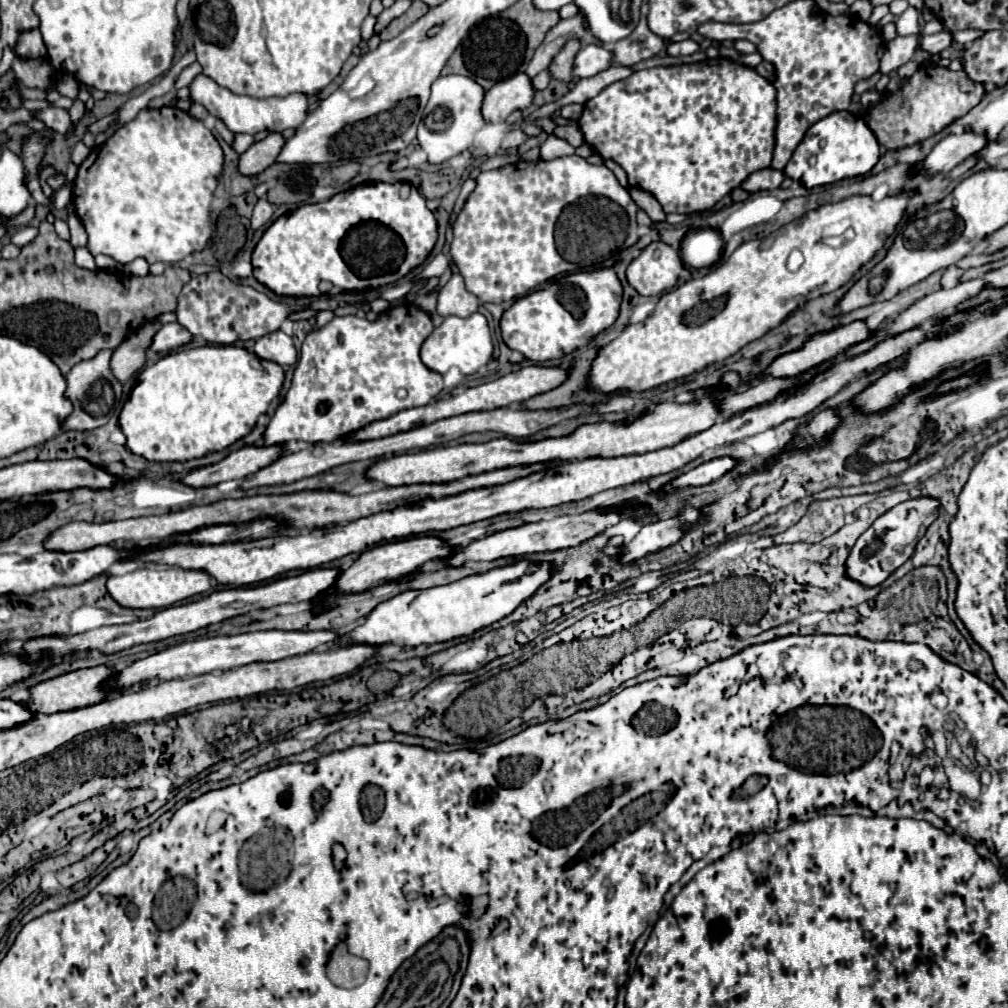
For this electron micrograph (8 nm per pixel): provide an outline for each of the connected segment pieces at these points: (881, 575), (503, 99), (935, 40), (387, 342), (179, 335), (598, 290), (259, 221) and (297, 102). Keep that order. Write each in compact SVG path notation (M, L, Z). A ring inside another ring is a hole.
M931 498L907 500L907 502L901 502L895 508L887 510L883 516L879 516L869 526L869 530L865 530L857 538L855 546L851 548L851 552L845 560L847 578L851 578L853 582L859 582L861 586L867 586L867 588L879 586L881 582L885 582L899 566L903 566L911 558L915 544L925 534L929 524L935 520L937 512L939 512L939 502L931 500Z
M515 74L495 84L483 102L483 118L487 122L505 122L515 110L525 110L535 96L533 82L527 74Z
M941 30L931 36L923 36L923 40L919 44L919 48L927 50L929 54L939 54L941 50L945 50L949 46L951 46L951 36L947 36L947 30Z
M413 302L387 308L375 322L357 316L341 316L313 330L301 346L291 388L265 430L265 444L271 446L291 440L309 444L335 442L375 420L389 418L407 408L429 404L429 400L443 390L441 374L429 370L419 358L419 346L431 332L431 316Z
M171 322L171 324L163 324L163 328L155 334L153 344L151 344L151 352L171 352L177 350L185 344L189 344L193 340L193 334L183 328L179 322Z
M611 268L567 274L551 282L547 288L519 298L509 310L503 312L503 340L511 350L521 352L533 362L563 358L565 354L587 346L591 338L617 320L621 294L621 282Z
M259 198L259 202L253 208L253 216L251 216L251 228L261 228L265 224L271 222L273 216L273 206L267 202L267 198Z
M197 74L189 84L189 94L195 104L201 104L209 110L211 116L219 118L231 132L235 134L251 134L257 132L283 132L287 128L299 128L307 116L307 96L291 94L287 98L253 98L253 96L239 96L221 88L215 80L205 74Z

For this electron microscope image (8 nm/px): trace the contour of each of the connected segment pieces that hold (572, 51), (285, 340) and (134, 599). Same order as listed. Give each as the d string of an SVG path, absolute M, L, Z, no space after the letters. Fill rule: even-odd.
M571 40L571 44L565 44L563 52L559 52L559 56L555 56L555 60L549 66L553 78L563 80L563 82L573 80L573 62L575 62L575 56L577 56L579 48L581 48L579 40Z
M281 330L259 338L255 342L255 354L263 360L271 360L281 366L291 366L297 362L297 350L293 346L293 338Z
M163 568L163 570L133 570L123 576L107 578L107 592L111 598L125 608L167 608L179 600L185 600L195 594L209 592L215 586L215 580L203 570L183 570L183 568Z

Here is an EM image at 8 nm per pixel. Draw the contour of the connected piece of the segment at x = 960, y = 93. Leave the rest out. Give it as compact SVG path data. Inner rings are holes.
M925 64L909 80L905 80L895 94L885 96L873 108L867 108L863 120L873 130L881 146L897 150L935 136L953 120L965 116L973 106L977 106L983 94L983 84L971 84L963 72L951 72L947 68Z

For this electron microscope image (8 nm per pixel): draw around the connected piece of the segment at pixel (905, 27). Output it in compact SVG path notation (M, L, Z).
M909 6L899 18L897 18L897 34L899 36L909 36L909 34L917 34L919 32L919 12Z

